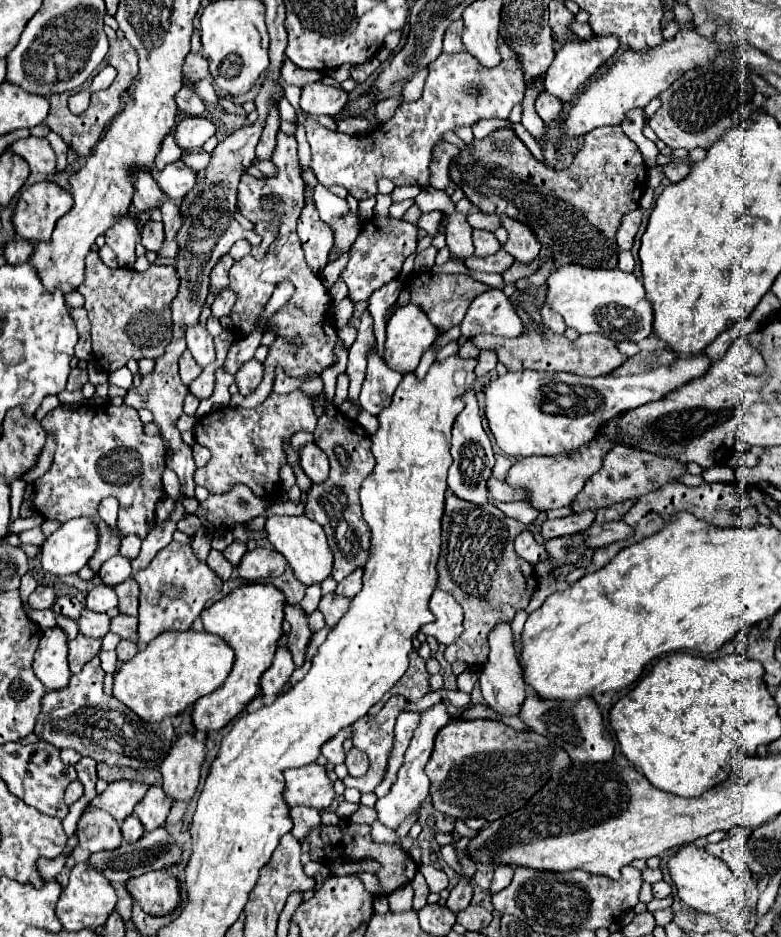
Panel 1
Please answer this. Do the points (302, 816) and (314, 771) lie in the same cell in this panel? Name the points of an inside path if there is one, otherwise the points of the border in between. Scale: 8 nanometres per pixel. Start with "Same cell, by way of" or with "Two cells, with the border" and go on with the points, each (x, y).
Two cells, with the border (290, 808), (296, 806), (307, 806), (314, 807), (316, 810), (319, 810), (320, 812)

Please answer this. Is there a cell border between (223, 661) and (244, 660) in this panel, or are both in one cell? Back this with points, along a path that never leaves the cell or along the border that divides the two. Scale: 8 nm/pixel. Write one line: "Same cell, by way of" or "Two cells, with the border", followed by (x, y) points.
Two cells, with the border (217, 688), (227, 679), (233, 668), (234, 651), (230, 645), (227, 645), (226, 641), (215, 635)

